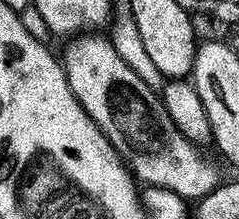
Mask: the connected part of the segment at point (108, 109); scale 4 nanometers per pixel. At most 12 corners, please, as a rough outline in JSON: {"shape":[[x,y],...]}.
{"shape":[[111,38],[66,70],[141,184],[199,201],[219,169]]}

